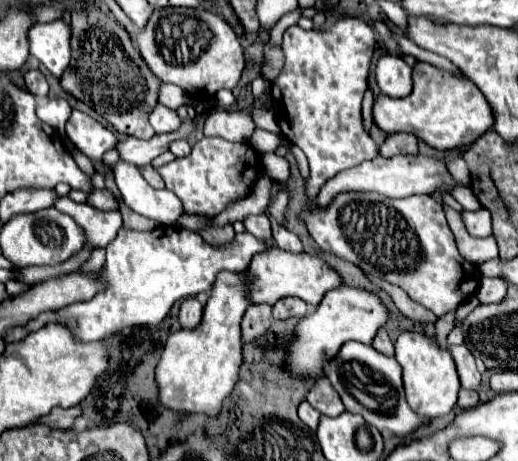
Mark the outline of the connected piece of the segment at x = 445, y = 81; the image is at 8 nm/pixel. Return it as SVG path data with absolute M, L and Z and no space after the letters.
M416 63L412 71L414 89L408 97L392 99L378 95L374 99L374 123L386 133L412 133L434 149L446 151L474 143L484 131L494 125L492 109L480 89L466 77L454 77L430 63Z

